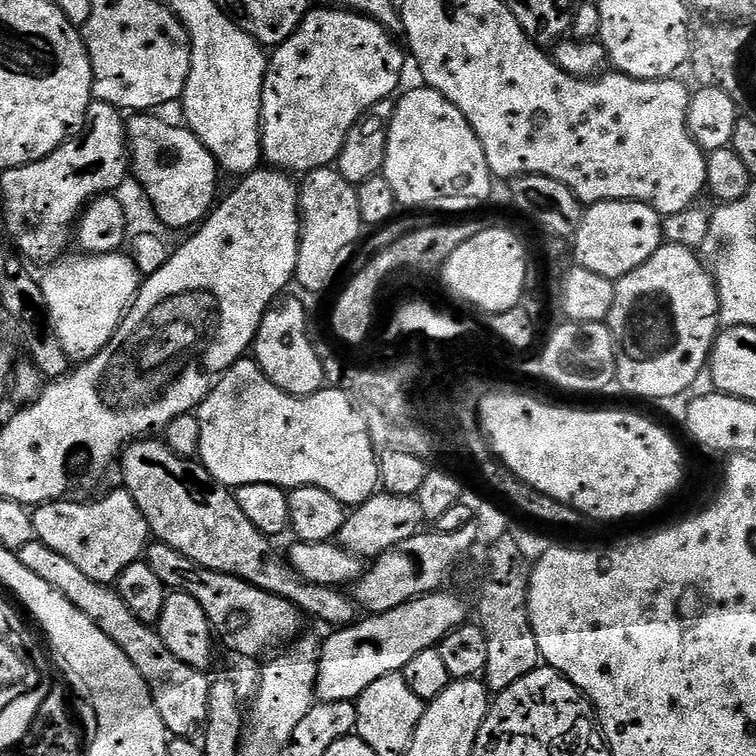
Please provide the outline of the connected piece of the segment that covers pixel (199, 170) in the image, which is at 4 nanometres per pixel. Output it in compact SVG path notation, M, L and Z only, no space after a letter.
M154 114L133 115L128 125L130 172L144 187L156 216L168 228L195 229L217 203L217 160L185 125L174 126Z

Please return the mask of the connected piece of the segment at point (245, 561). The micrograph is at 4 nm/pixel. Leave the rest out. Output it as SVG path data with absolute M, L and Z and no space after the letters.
M145 438L133 440L125 447L118 460L119 468L121 474L124 475L123 491L131 494L134 502L138 502L138 510L142 510L146 518L149 533L159 543L178 550L178 554L186 554L186 558L190 558L198 566L206 566L206 570L230 574L234 578L245 580L256 588L289 600L292 605L300 609L305 617L313 616L314 619L329 624L329 629L346 628L356 623L358 605L351 595L340 588L302 582L291 563L285 557L283 560L278 553L272 552L271 546L268 545L271 544L269 537L263 536L258 526L254 526L254 522L250 522L250 518L242 514L242 506L238 506L233 489L225 488L217 482L205 470L203 464L195 459L187 460L174 454L174 450L170 450L163 439Z

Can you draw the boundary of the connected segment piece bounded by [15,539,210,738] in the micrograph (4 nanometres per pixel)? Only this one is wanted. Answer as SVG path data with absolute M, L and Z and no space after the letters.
M41 540L26 542L26 546L22 546L22 550L15 554L22 566L26 566L26 570L38 574L42 582L50 582L50 586L54 586L54 590L58 590L62 598L82 610L82 614L86 614L86 618L90 618L90 622L94 622L94 626L98 626L98 630L102 630L102 634L106 634L106 638L110 638L110 642L114 642L114 646L118 646L118 650L122 650L122 654L126 654L126 658L134 662L134 670L142 674L154 698L154 706L158 706L158 714L162 714L162 722L173 737L191 737L192 731L196 727L199 729L207 721L209 677L204 677L207 675L201 669L182 662L178 654L171 652L153 625L143 624L141 620L134 618L126 602L122 602L122 598L116 593L115 587L94 582L94 578L82 574L82 570L78 570L74 562L62 558L62 554L50 550L50 546L46 546Z

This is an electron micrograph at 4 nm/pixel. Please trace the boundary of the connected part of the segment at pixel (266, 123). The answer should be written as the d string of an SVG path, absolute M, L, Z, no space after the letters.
M313 7L286 42L271 53L260 115L260 151L265 165L289 174L307 174L335 165L346 134L370 106L389 99L404 76L406 52L392 41L393 33L376 20L342 8Z

